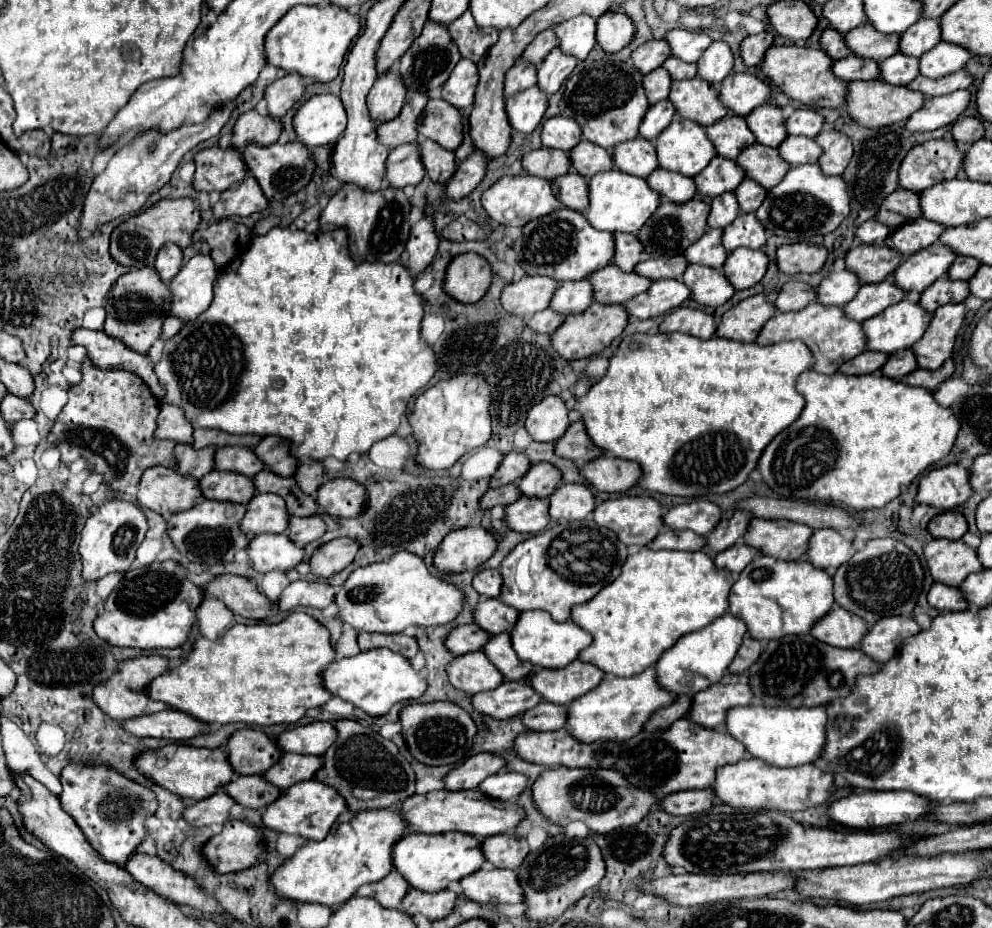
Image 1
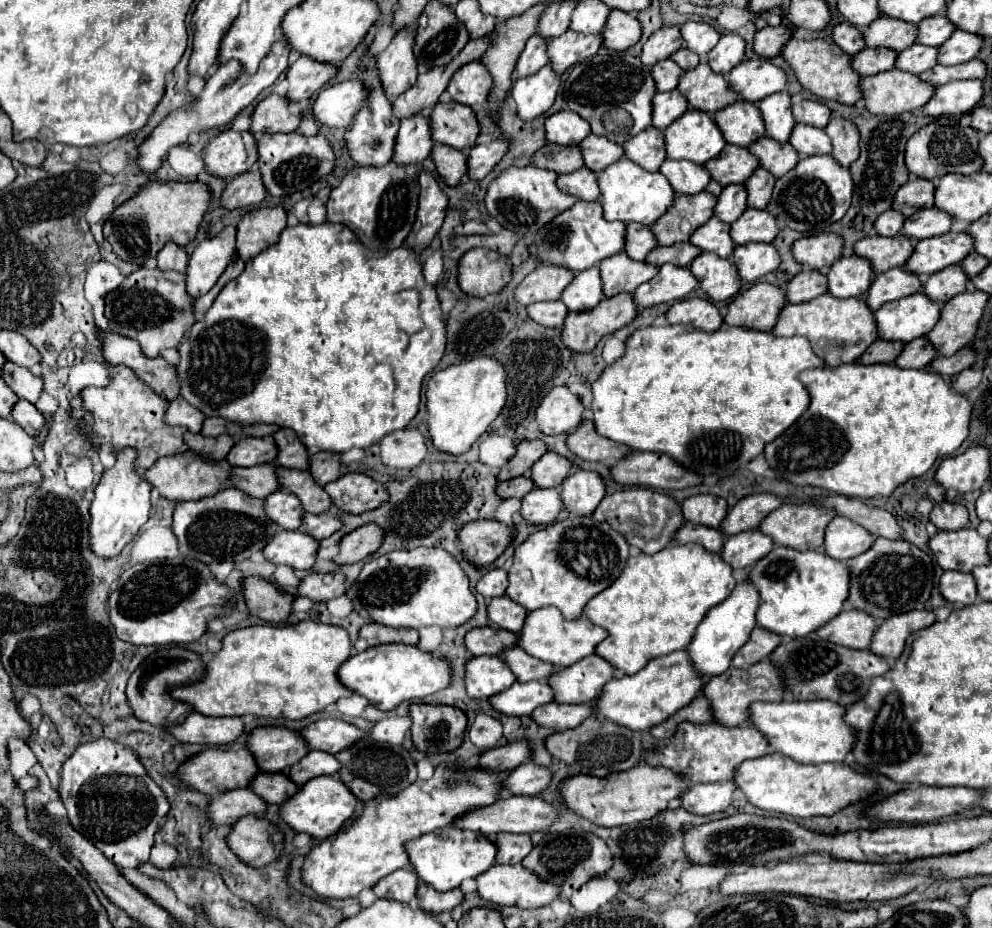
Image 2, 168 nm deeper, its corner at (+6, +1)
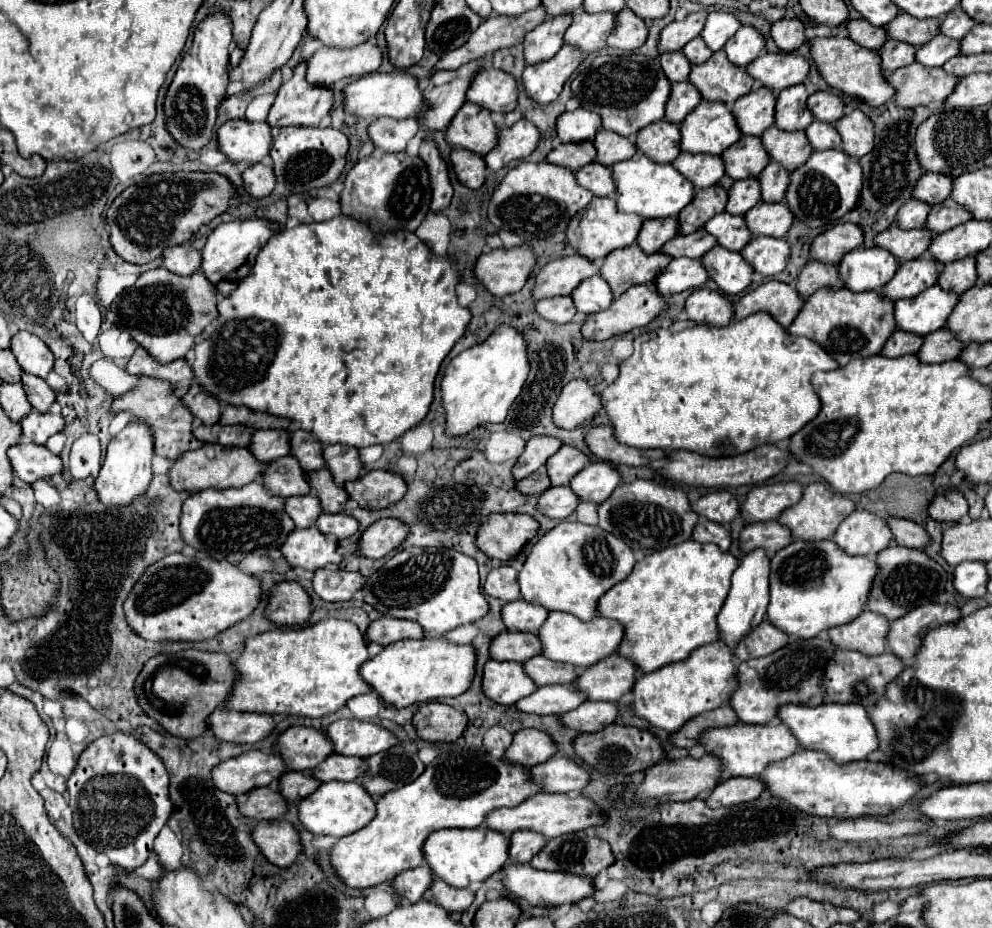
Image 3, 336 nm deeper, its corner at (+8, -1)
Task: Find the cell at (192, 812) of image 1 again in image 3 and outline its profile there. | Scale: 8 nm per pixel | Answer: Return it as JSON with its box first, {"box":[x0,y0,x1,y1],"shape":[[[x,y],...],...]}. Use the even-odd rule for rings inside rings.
{"box":[238,782,286,820],"shape":[[[278,782],[252,788],[238,800],[238,812],[250,820],[276,820],[286,812],[286,800],[278,794]]]}

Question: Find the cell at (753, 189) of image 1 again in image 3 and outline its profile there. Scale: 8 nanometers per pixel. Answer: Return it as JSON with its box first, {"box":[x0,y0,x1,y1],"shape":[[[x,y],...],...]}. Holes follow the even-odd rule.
{"box":[758,162,788,202],"shape":[[[770,162],[758,176],[762,202],[782,202],[782,194],[786,192],[788,170],[782,170],[776,162]]]}

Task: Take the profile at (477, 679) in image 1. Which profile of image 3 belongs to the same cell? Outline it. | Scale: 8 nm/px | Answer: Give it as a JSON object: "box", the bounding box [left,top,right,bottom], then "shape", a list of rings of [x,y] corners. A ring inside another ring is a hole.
{"box":[482,660,536,704],"shape":[[[488,660],[482,674],[482,692],[486,698],[498,704],[514,704],[528,696],[536,684],[524,674],[518,662],[496,662]]]}

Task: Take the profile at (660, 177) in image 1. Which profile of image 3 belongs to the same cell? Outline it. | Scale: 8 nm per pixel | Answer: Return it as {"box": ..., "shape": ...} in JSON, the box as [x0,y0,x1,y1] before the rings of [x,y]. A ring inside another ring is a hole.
{"box":[672,152,724,188],"shape":[[[680,152],[680,156],[672,162],[672,166],[680,174],[684,174],[684,178],[688,178],[696,188],[714,186],[724,176],[724,166],[720,156]]]}

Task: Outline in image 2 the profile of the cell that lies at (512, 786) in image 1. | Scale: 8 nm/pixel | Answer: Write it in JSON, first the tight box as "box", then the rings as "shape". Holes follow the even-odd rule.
{"box":[504,762,552,796],"shape":[[[526,762],[514,768],[504,780],[506,794],[522,794],[522,796],[540,796],[552,782],[552,772],[536,762]]]}

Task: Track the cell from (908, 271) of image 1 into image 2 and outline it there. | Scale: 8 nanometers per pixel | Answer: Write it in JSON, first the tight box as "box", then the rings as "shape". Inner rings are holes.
{"box":[904,232,972,274],"shape":[[[948,232],[942,236],[920,240],[904,268],[916,274],[934,274],[938,270],[944,270],[946,266],[960,264],[970,250],[972,250],[970,234]]]}

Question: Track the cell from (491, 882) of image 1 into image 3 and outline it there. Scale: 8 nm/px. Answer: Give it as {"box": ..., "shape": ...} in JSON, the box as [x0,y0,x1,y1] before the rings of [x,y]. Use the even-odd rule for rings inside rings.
{"box":[502,864,592,908],"shape":[[[506,864],[506,866],[502,866],[502,884],[514,898],[524,898],[532,906],[544,906],[544,908],[556,908],[556,906],[562,906],[566,902],[578,902],[578,900],[592,894],[592,880],[590,878],[534,870],[530,864]]]}

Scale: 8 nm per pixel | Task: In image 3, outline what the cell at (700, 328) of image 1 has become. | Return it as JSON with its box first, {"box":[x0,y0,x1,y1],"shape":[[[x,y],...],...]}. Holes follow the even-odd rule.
{"box":[684,288,732,326],"shape":[[[706,288],[692,292],[684,304],[684,310],[688,318],[696,324],[726,326],[732,320],[730,302],[722,294]]]}

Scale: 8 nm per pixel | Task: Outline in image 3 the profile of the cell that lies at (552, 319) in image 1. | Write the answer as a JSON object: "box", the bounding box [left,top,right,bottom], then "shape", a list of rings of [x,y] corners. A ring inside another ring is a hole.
{"box":[536,296,576,324],"shape":[[[562,296],[562,298],[548,298],[548,300],[538,300],[536,302],[536,312],[554,324],[566,324],[574,318],[576,308],[570,296]]]}

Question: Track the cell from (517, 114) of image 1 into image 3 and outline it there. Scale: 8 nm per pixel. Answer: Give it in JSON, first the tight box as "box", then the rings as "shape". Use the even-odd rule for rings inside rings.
{"box":[522,46,582,106],"shape":[[[562,46],[560,52],[548,62],[540,62],[538,66],[526,66],[522,74],[522,86],[528,98],[538,106],[552,104],[560,96],[564,82],[580,64],[580,58],[582,54],[578,54],[578,50]]]}

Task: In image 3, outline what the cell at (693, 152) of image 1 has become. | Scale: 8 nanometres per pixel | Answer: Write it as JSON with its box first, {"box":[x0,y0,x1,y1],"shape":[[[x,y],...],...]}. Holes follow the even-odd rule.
{"box":[680,102,742,154],"shape":[[[700,102],[680,124],[680,150],[690,154],[722,154],[742,134],[726,104]]]}

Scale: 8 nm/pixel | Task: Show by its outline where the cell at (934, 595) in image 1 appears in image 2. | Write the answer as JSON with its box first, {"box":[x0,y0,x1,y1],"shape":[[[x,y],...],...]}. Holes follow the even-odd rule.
{"box":[940,572,976,606],"shape":[[[944,572],[940,578],[940,592],[956,606],[970,606],[976,602],[976,582],[972,580],[972,574]]]}

